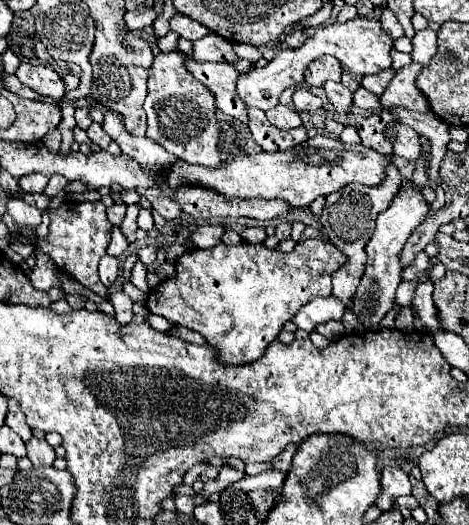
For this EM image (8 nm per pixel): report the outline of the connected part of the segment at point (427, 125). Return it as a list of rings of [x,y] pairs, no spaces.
[[[392,109],[392,115],[396,119],[400,119],[404,125],[412,127],[414,131],[418,131],[418,133],[422,133],[422,135],[426,135],[430,139],[430,145],[432,145],[434,151],[432,151],[428,175],[432,179],[436,179],[436,182],[440,184],[438,163],[444,159],[444,153],[448,151],[448,143],[450,143],[448,125],[444,125],[444,121],[440,121],[432,111],[416,113],[416,111],[408,111],[408,109]]]

